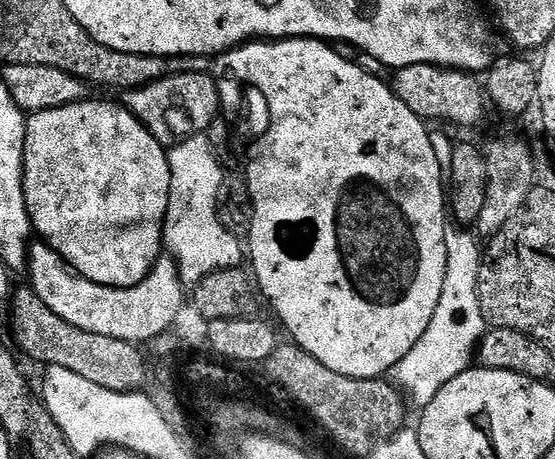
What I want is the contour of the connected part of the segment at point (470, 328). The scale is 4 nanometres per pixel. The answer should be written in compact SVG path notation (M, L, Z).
M465 234L453 236L453 244L445 245L449 255L447 274L439 306L435 306L435 318L431 318L431 326L427 326L423 338L419 338L419 342L411 346L411 354L400 360L391 373L392 383L418 406L428 404L435 398L441 385L451 382L451 378L469 369L474 363L481 337L487 331L485 315L477 293L477 275L481 269L483 255L482 245L476 239L465 240Z

